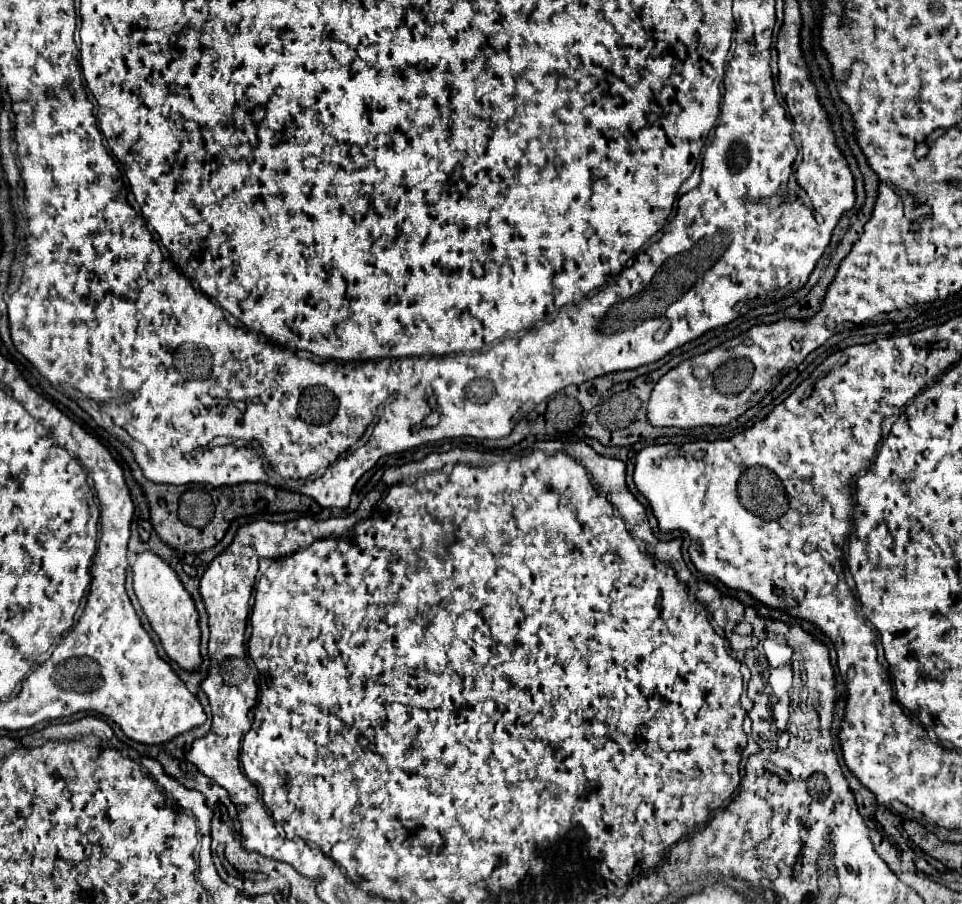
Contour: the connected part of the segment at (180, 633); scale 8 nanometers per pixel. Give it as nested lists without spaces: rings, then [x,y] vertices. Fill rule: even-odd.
[[[140,553],[134,563],[134,593],[154,629],[160,637],[160,643],[168,657],[176,661],[182,669],[194,671],[202,657],[200,657],[200,629],[198,629],[198,611],[194,607],[192,597],[182,587],[178,575],[154,553]]]

